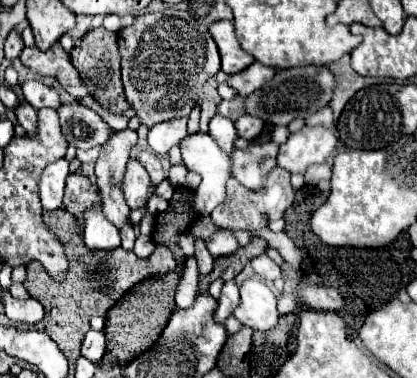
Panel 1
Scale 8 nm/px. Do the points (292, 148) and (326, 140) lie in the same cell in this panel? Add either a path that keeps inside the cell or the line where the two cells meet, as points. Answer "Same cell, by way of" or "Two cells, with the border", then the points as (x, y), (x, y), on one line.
Same cell, by way of (309, 146)

